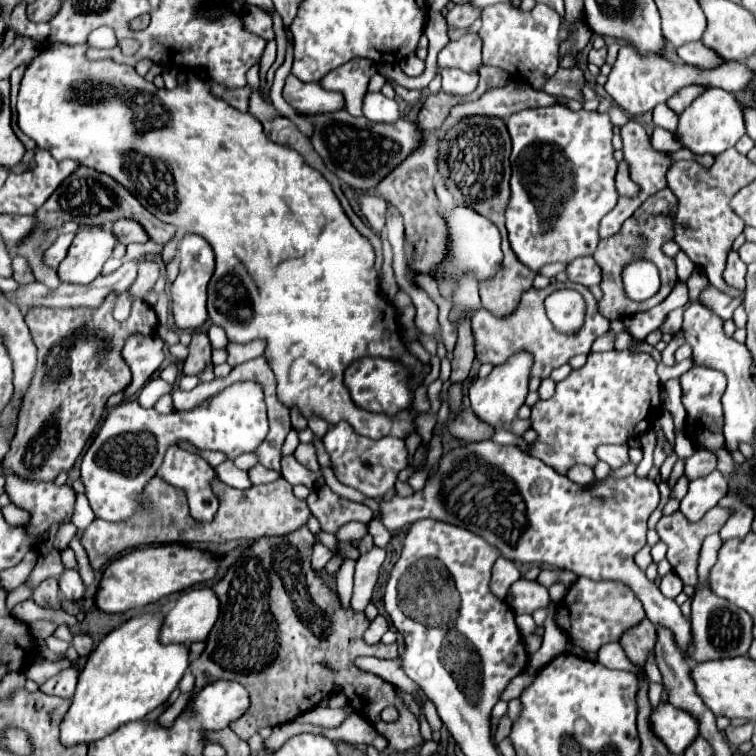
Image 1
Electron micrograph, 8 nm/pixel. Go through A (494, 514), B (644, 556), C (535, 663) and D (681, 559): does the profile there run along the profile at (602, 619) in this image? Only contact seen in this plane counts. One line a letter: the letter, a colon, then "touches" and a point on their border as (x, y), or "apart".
A: touches (623, 583)
B: apart
C: touches (560, 629)
D: apart

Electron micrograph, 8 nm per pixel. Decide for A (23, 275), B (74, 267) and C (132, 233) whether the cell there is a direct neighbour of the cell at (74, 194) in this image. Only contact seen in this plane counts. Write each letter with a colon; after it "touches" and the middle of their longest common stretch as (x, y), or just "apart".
A: touches (28, 265)
B: touches (95, 225)
C: touches (135, 221)

